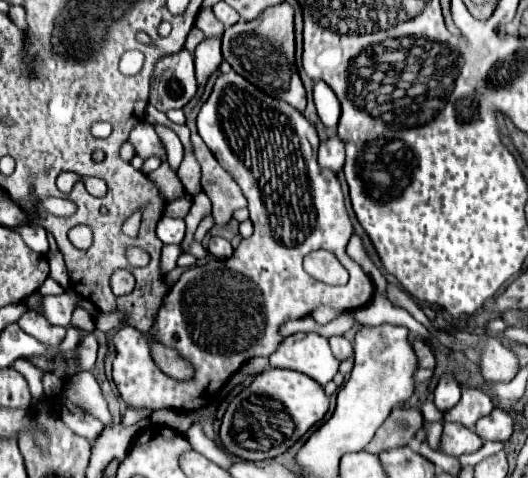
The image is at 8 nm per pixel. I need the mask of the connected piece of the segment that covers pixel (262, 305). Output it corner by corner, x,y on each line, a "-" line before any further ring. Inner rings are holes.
229,71
227,75
219,75
217,81
215,81
215,87
209,95
209,99
205,101
205,105
201,107
199,115
197,115
197,129
199,129
199,135
201,139
205,141
205,145
211,149
211,153
215,155
215,159
219,161
219,165
237,181
237,185
241,187
243,195
247,197
249,201
249,215
251,215
251,221
253,221
253,235
249,239
243,239
239,243
239,247
235,249
235,253
229,257
229,259
209,259
205,265
193,265
189,267
187,271
183,271
183,275
179,277
177,283
173,283
173,287
169,289
169,295
165,295
165,303
161,305
161,311
157,313
157,323
153,323
153,339
161,339
161,343
165,343
165,347
173,347
183,359
187,359
195,373
193,373
193,379
187,379
187,381
177,381
177,379
169,379
169,375
165,375
155,363
153,363
153,357
149,355
149,341
145,339
145,335
141,335
141,331
137,331
135,327
121,327
117,329
117,333
113,335
113,343
117,347
117,357
113,361
113,381
123,397
123,401
135,405
135,407
149,407
149,409
177,409
177,411
197,411
201,407
207,407
211,403
211,395
217,395
221,391
221,387
229,381
231,375
235,375
241,365
253,357
269,357
277,347
279,343
283,341
283,337
279,335
279,329
283,323
291,321
291,319
303,319
303,317
309,317
317,307
333,307
333,309
339,309
339,311
349,311
349,309
359,309
359,307
365,307
365,303
371,301
373,297
373,283
369,279
369,275
365,275
361,271
361,267
349,259
349,255
345,253
345,245
349,241
349,237
353,235
353,227
351,227
351,219
347,215
347,209
345,209
345,201
343,201
343,193
341,193
341,183
337,179
337,175
333,175
333,171
325,171
319,167
317,163
317,147
319,147
319,135
317,135
317,129
295,109
295,107
289,107
289,103
281,103
279,99
273,99
269,95
265,95
261,89
253,87
247,79
243,79
241,75
237,75
235,71
-
315,249
327,249
327,251
333,251
333,255
343,263
343,267
349,271
351,279
345,287
331,287
323,282
317,281
310,277
303,269
303,257

